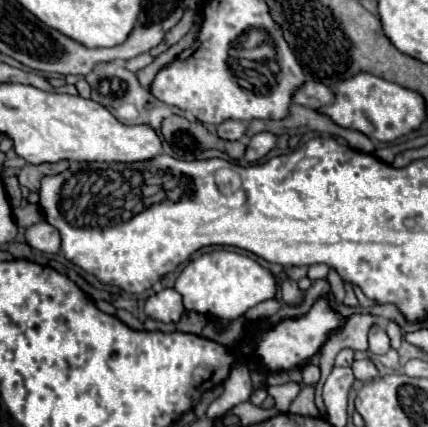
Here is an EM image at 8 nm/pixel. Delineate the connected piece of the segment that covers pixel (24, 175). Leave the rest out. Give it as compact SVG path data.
M60 160L60 162L56 162L56 164L44 162L44 164L40 164L40 166L26 164L26 166L20 170L18 180L20 180L20 184L26 186L28 190L34 190L34 192L36 192L36 190L40 188L40 180L42 180L44 176L48 176L48 174L60 174L60 172L64 172L66 168L68 168L68 160Z

